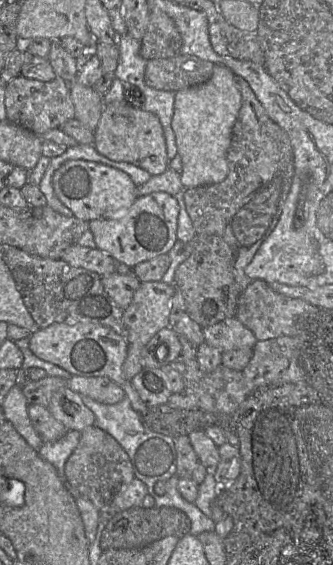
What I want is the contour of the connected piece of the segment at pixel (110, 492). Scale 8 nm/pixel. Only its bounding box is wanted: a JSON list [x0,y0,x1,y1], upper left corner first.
[64,426,135,511]

